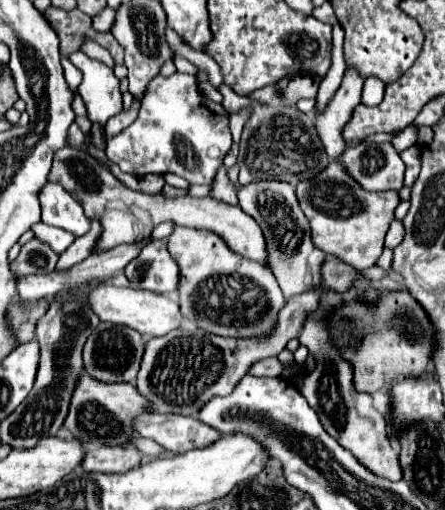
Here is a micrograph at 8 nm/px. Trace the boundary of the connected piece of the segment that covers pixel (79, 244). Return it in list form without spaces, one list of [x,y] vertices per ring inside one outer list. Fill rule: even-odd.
[[[93,219],[93,225],[89,229],[89,233],[85,233],[83,237],[77,237],[75,243],[59,257],[59,263],[57,263],[57,269],[65,269],[65,265],[75,265],[77,261],[89,257],[89,253],[95,249],[95,241],[101,237],[99,233],[103,231],[101,223],[97,219]]]

